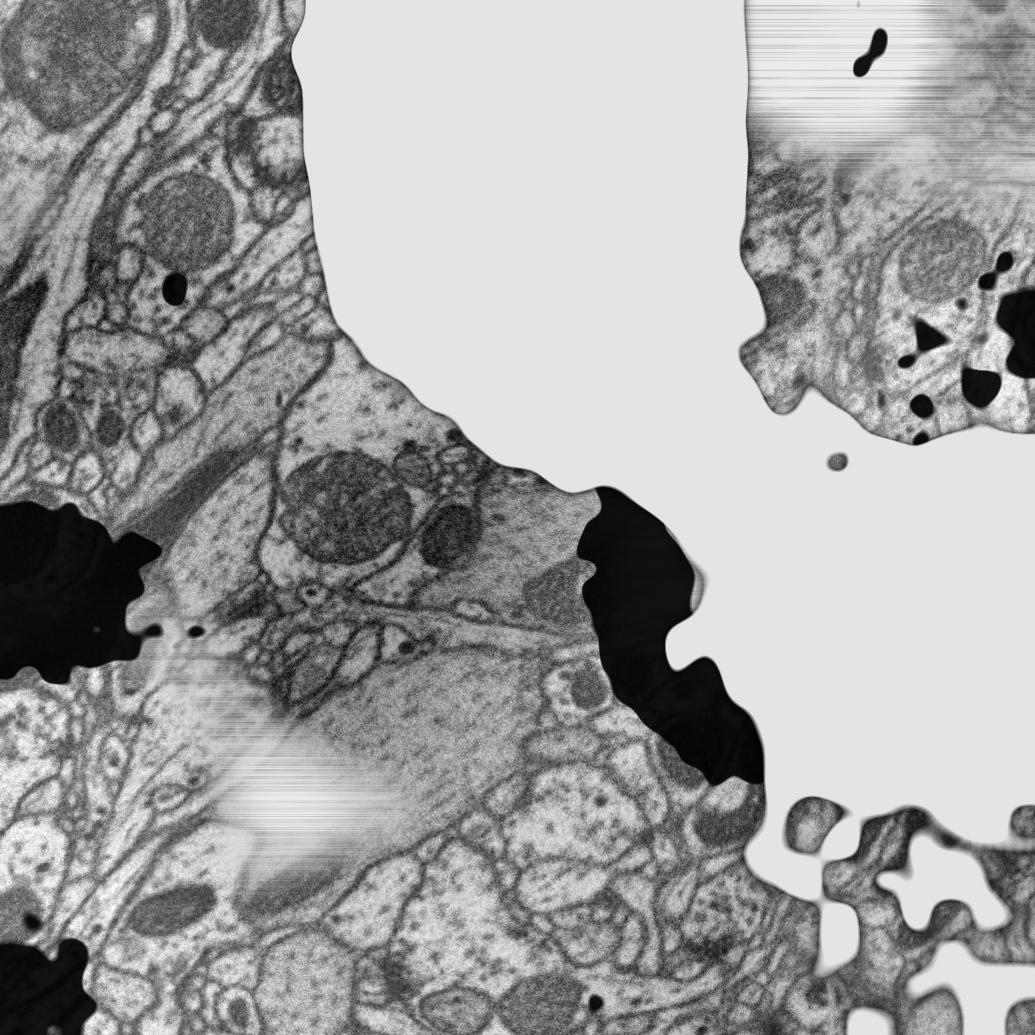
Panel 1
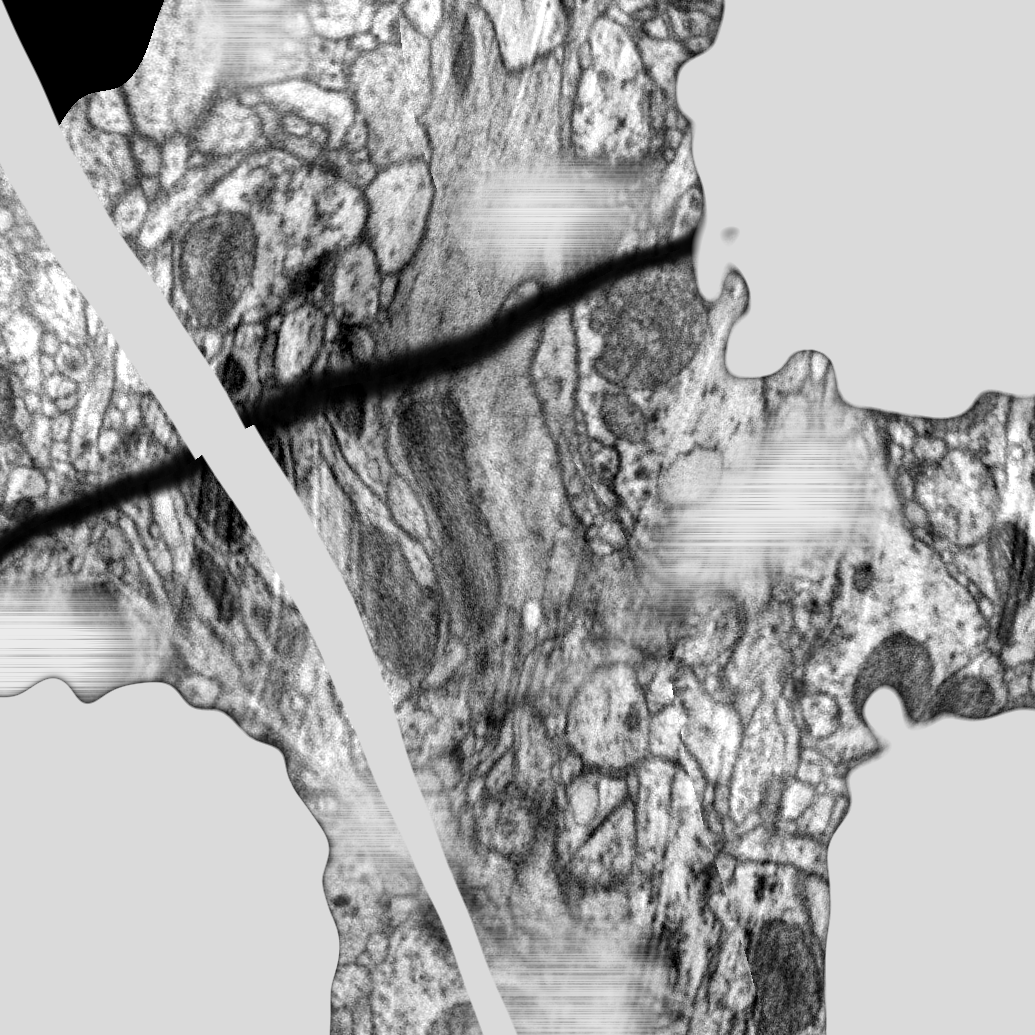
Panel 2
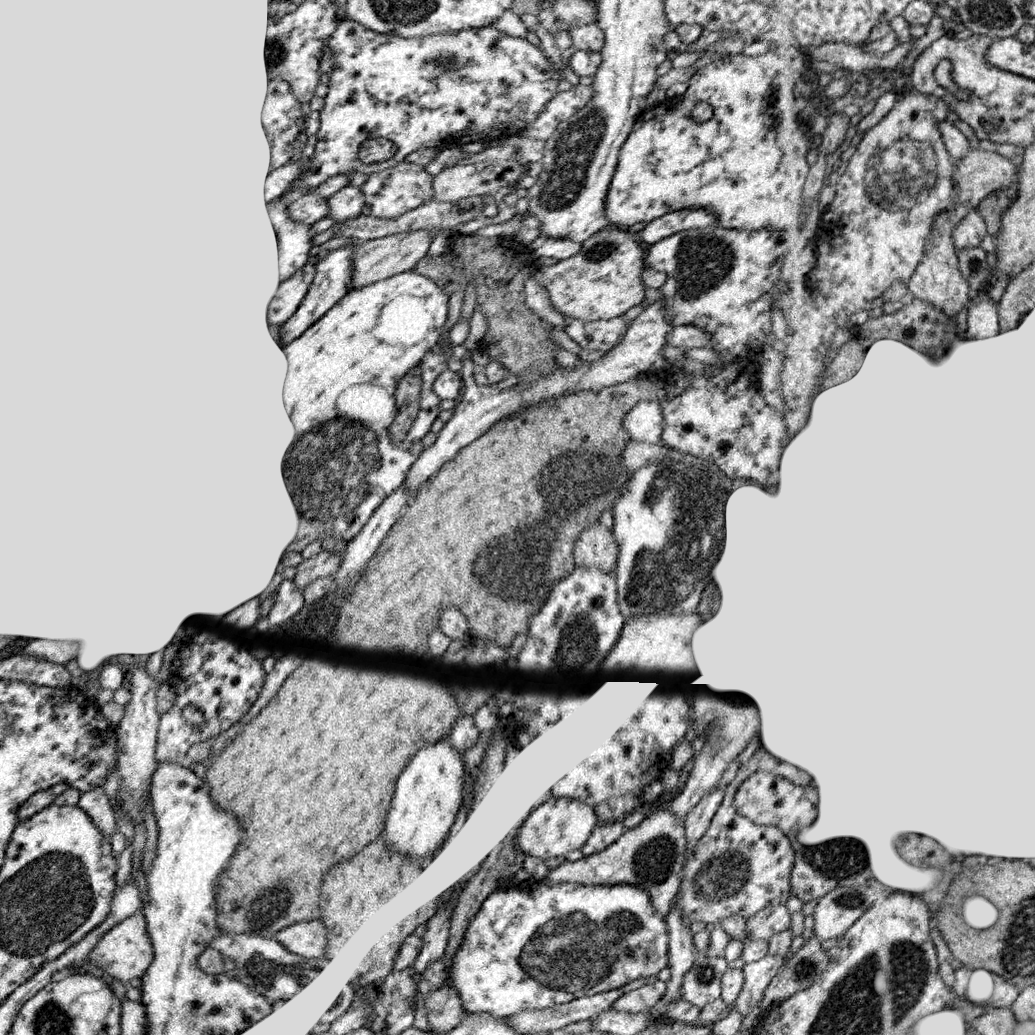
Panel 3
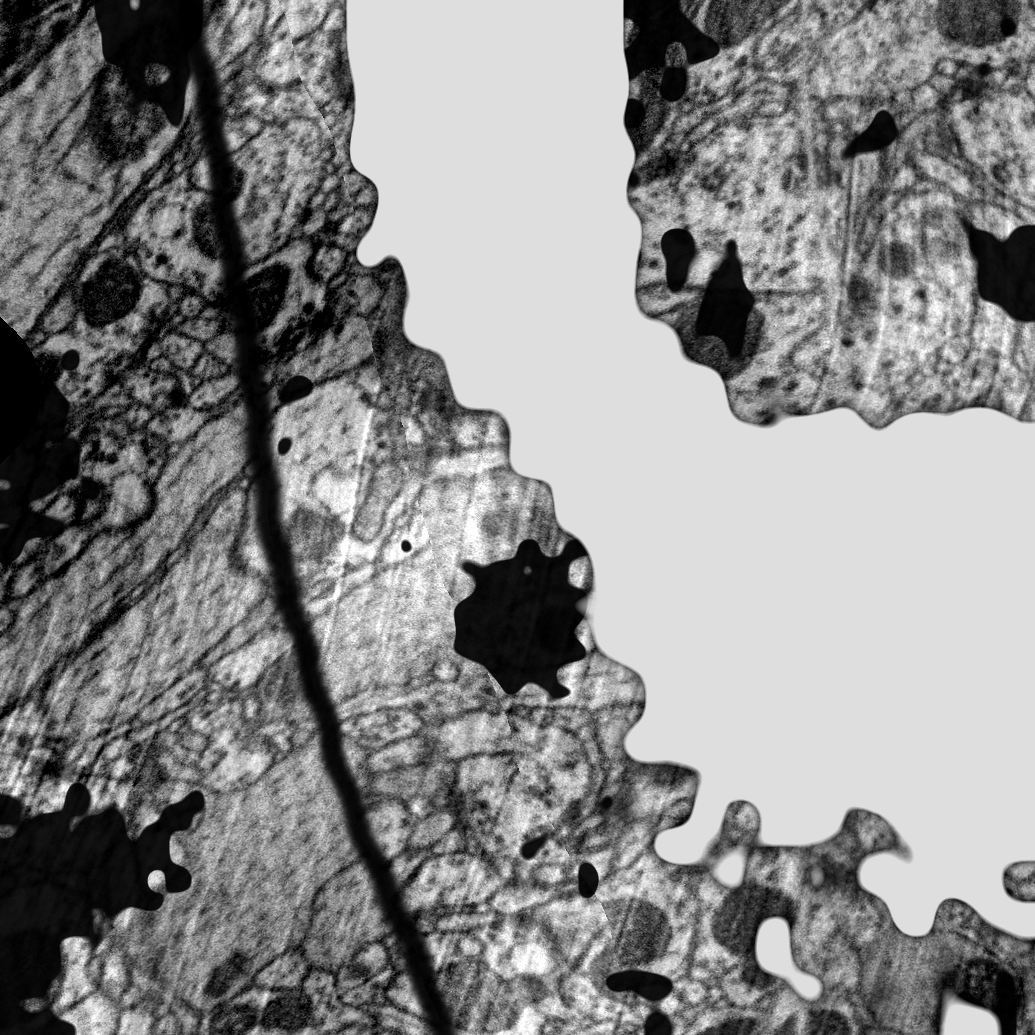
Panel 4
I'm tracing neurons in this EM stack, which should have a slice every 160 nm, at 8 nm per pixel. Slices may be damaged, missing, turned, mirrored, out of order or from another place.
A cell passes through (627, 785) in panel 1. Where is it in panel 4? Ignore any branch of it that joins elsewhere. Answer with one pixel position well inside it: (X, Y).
(619, 730)

